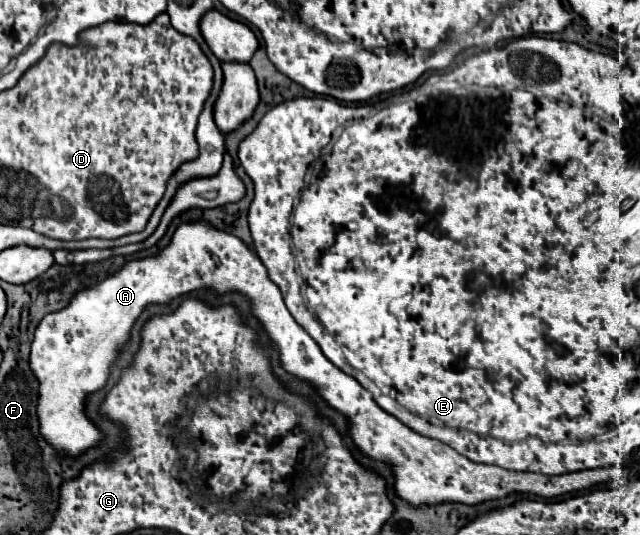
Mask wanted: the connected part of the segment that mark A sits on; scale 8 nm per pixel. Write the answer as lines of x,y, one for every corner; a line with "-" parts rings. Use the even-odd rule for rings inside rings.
205,220
179,224
173,238
171,238
171,242
157,256
127,262
121,270
109,274
101,282
75,292
73,298
69,300
69,304
63,310
51,312
39,322
39,326
35,330
35,336
33,336
33,342
31,342
29,368
33,370
33,376
39,382
39,398
37,398
39,434
45,438
45,442
57,454
61,454
63,458
79,458
89,448
99,446
99,442
103,440
103,432
89,420
89,416
85,416
85,398
89,394
99,392
101,388
105,388
111,366
117,362
119,352
129,342
131,328
137,322
137,318
141,316
141,312
149,304
167,306
171,300
175,300
183,294
195,292
195,290
203,290
203,288
209,288
219,296
227,294
227,292
239,292
241,296
247,298
247,302
251,306
251,314
259,320
259,324
265,330
265,334
269,336
269,340
277,346
279,362
285,368
285,372
299,378
301,382
313,384
317,388
317,394
333,410
347,416
347,422
349,422
347,434
353,440
353,444
367,458
385,462
393,468
395,494
401,500
405,500
409,506
435,506
435,504
443,504
443,502
461,502
461,504
467,504
467,506
475,506
475,504
481,504
481,502
505,498
513,492
517,492
517,494
537,494
541,498
555,498
555,496
561,496
561,494
567,494
567,492
591,488
591,486
601,484
601,482
615,482
615,478
621,480
621,468
619,466
605,466
605,468
595,468
595,470
569,472
569,474
561,474
561,476
545,476
545,474
533,474
533,472
509,472
509,470
503,470
503,468
497,468
497,466
485,466
485,464
471,462
469,458
457,454
447,444
443,444
439,440
429,440
429,438
413,432
411,428
401,424
397,418
393,418
391,414
381,410
375,404
373,396
353,376
345,374
343,370
339,370
337,366
333,366
325,358
325,354
315,344
315,340
289,314
277,284
273,284
269,280
267,268
263,266
259,256
253,250
249,250
249,246
241,238
237,238
233,234
227,234
223,230
217,230

